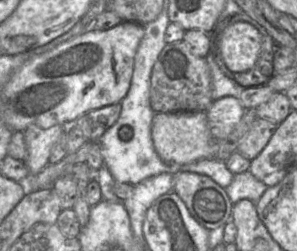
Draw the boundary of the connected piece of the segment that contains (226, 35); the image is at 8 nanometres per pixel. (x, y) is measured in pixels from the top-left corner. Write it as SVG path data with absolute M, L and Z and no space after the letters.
M248 22L231 23L219 33L219 61L233 72L246 72L253 68L260 48L261 35Z

